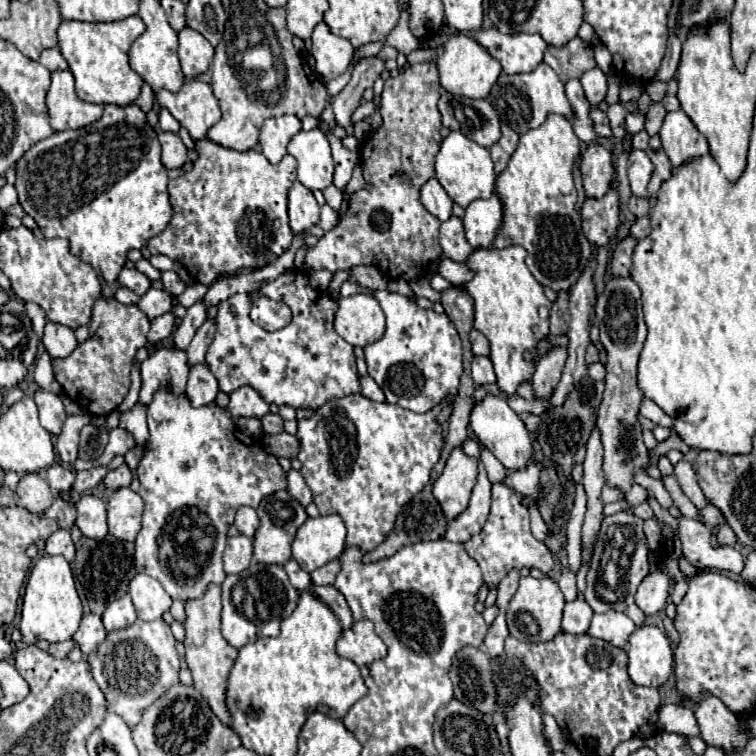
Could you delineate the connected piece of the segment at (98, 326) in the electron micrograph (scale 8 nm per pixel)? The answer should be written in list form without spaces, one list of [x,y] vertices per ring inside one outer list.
[[[114,297],[98,299],[92,309],[90,337],[80,343],[70,357],[52,361],[62,391],[90,415],[106,417],[116,411],[130,389],[132,357],[140,347],[148,345],[148,331],[150,321],[140,307],[118,303]]]

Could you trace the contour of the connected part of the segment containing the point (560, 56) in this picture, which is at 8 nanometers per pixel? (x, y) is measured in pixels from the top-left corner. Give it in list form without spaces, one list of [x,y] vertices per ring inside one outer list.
[[[580,37],[572,39],[564,47],[548,47],[544,53],[544,63],[548,63],[560,77],[560,81],[568,81],[572,77],[582,77],[588,69],[596,65],[592,47],[586,45]]]

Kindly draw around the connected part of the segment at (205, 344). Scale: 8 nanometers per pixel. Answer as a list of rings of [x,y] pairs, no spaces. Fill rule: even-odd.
[[[208,319],[204,321],[204,325],[196,331],[186,355],[188,355],[188,365],[192,367],[192,363],[204,363],[204,357],[206,357],[206,351],[214,339],[214,331],[216,331],[216,323],[214,319]]]

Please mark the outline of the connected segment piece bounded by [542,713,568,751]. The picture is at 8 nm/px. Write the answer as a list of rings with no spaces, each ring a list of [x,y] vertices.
[[[542,713],[542,719],[544,719],[544,739],[548,739],[552,751],[562,751],[568,741],[564,739],[564,735],[562,735],[560,727],[556,725],[554,717],[548,715],[548,713]]]

